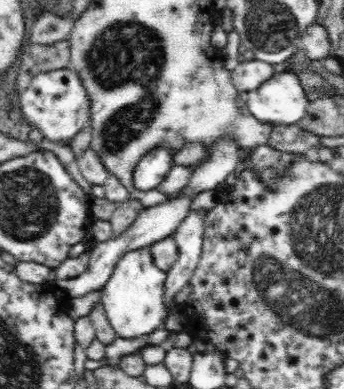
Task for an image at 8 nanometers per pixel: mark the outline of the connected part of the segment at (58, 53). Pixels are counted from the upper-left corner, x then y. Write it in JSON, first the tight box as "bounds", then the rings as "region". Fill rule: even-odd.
{"bounds":[17,37,70,92],"region":[[[69,37],[51,45],[29,43],[25,46],[19,54],[21,66],[17,79],[18,92],[23,92],[36,74],[69,68],[70,46]]]}

